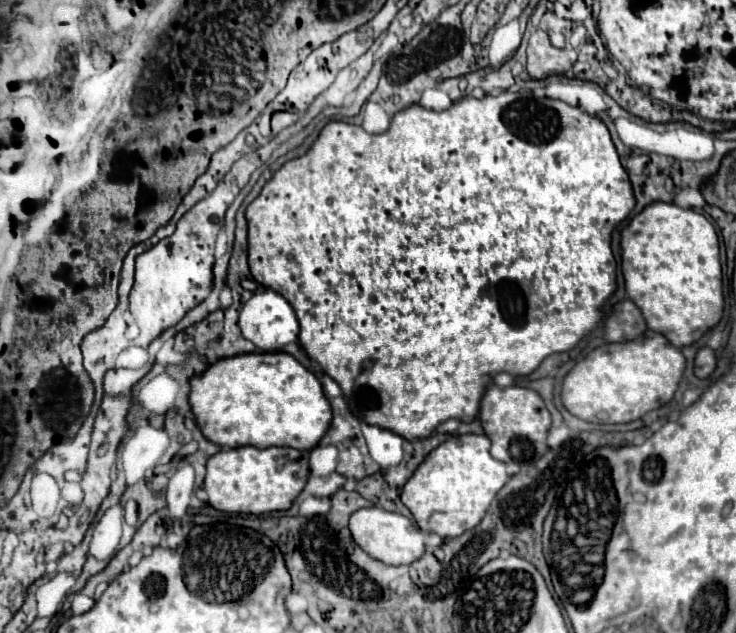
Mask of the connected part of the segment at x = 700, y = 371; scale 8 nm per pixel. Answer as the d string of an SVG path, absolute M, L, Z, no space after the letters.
M706 346L706 348L700 348L696 358L694 358L694 374L698 378L708 378L716 368L716 358L714 358L714 352Z

